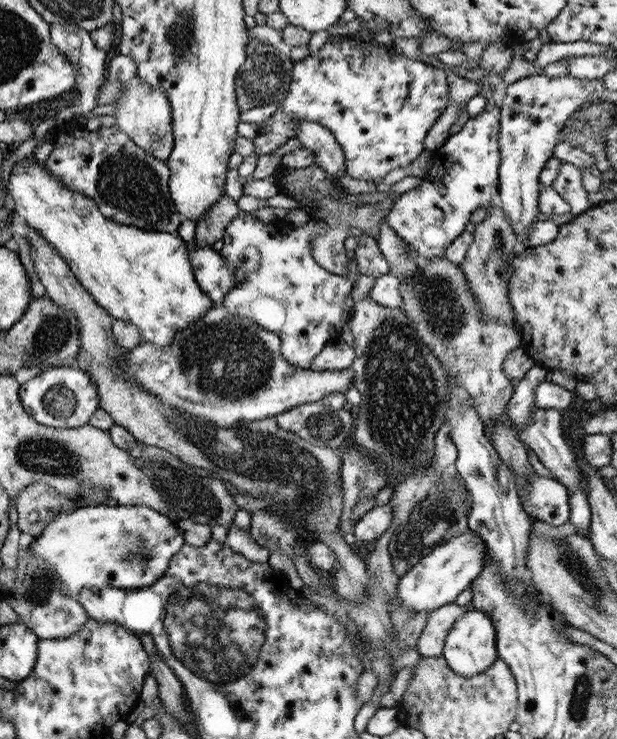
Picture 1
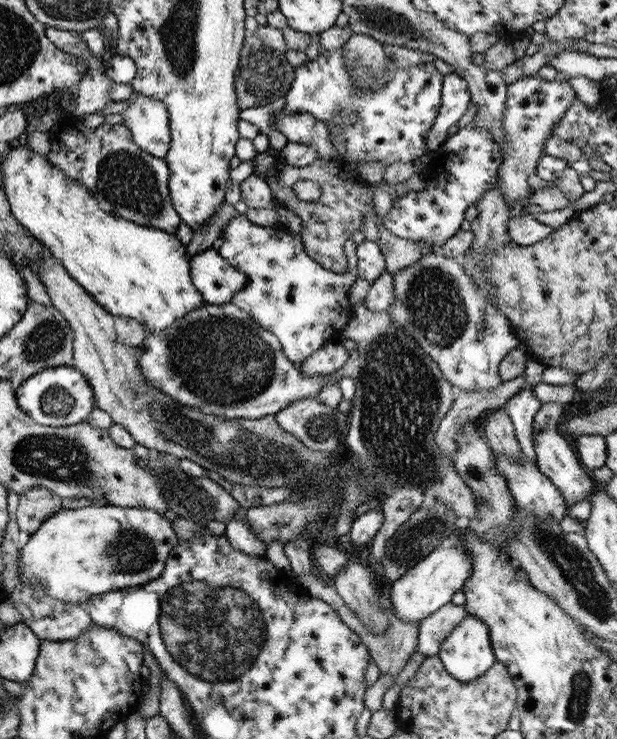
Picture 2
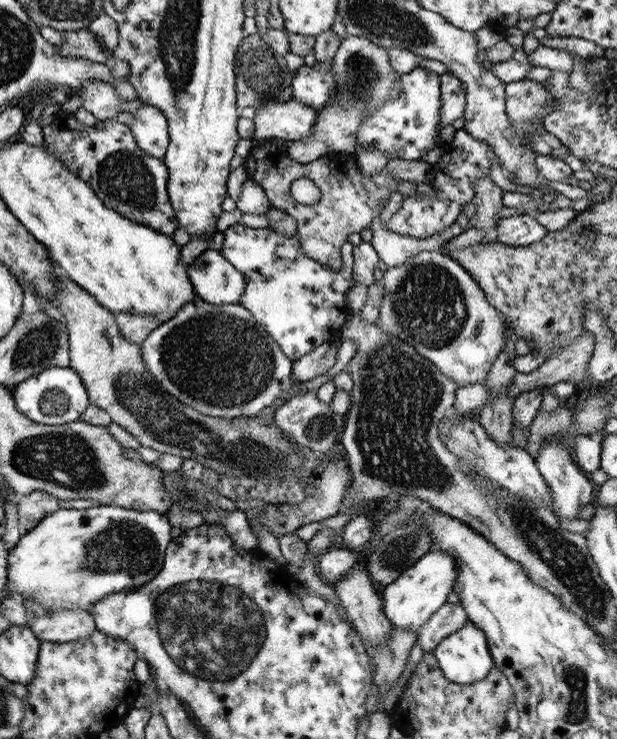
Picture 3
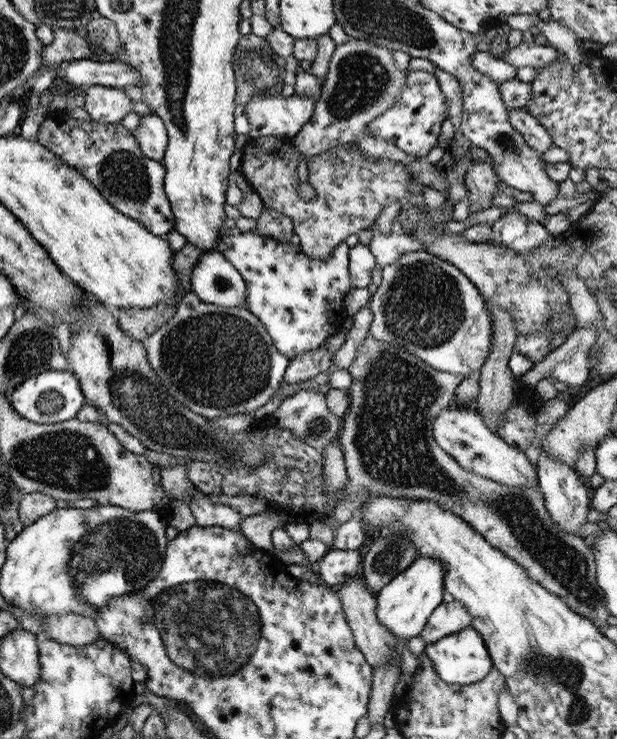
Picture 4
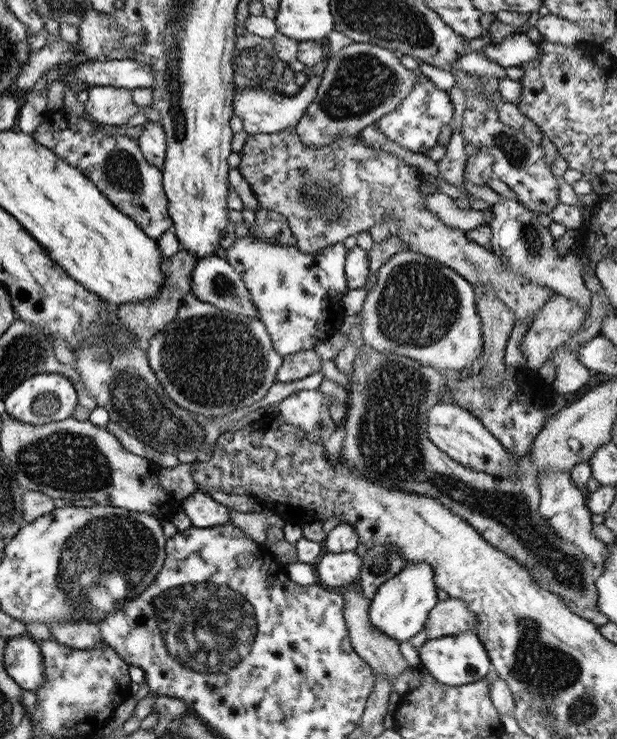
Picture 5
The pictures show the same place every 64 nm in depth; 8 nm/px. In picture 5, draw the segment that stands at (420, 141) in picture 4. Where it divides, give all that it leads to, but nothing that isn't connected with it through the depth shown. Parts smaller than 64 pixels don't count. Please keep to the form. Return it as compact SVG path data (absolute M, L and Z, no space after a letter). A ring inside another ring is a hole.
M416 72L416 82L407 96L394 110L381 116L374 124L388 140L392 140L405 150L421 153L435 146L441 127L451 119L452 113L448 94L438 90L427 76Z

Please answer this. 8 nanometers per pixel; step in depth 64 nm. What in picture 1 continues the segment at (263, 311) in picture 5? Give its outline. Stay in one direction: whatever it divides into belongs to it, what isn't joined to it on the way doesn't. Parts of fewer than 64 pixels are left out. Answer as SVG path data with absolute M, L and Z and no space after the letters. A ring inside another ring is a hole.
M239 211L227 224L226 230L223 230L223 244L218 250L229 272L233 272L237 278L235 285L225 293L219 304L233 316L243 316L259 328L277 336L282 356L289 364L301 370L309 368L311 360L321 352L321 348L337 340L341 327L349 320L352 312L350 292L359 275L350 261L346 274L337 275L327 272L313 260L309 242L315 234L321 232L325 232L325 223L319 221L308 220L301 226L279 220L264 224L253 217L252 213Z

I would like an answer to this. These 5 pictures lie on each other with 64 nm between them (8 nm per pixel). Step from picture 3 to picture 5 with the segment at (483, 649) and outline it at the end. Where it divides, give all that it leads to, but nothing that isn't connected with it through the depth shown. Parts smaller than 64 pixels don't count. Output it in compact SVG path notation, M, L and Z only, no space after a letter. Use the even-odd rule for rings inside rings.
M474 631L425 640L416 652L419 657L417 670L425 670L438 683L445 684L448 687L462 688L464 684L484 679L491 670L485 648L475 636Z

